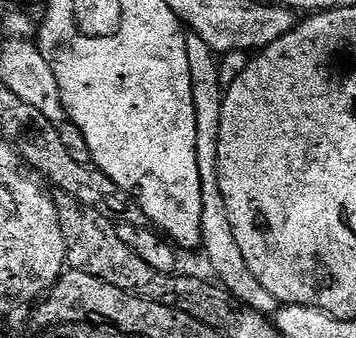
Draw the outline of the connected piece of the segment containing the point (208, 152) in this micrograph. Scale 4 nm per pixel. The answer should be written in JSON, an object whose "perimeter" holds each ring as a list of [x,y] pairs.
{"perimeter":[[[194,35],[187,38],[189,51],[189,69],[193,79],[193,97],[197,111],[197,159],[201,171],[201,187],[203,188],[203,243],[202,252],[207,252],[207,261],[216,273],[218,284],[228,289],[242,305],[253,307],[257,311],[274,315],[279,312],[281,302],[269,293],[253,275],[253,271],[245,263],[241,255],[241,247],[237,247],[237,239],[233,233],[233,223],[229,217],[225,195],[221,189],[219,178],[219,136],[221,135],[221,115],[225,96],[225,81],[219,74],[220,58],[200,37]]]}

